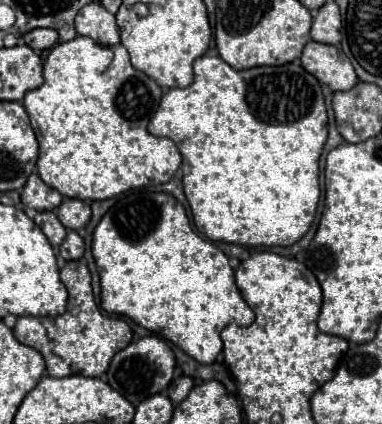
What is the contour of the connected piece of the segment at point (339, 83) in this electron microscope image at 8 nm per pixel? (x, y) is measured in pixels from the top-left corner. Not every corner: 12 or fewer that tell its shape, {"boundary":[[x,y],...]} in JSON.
{"boundary":[[309,41],[301,65],[333,91],[357,75],[347,55]]}

